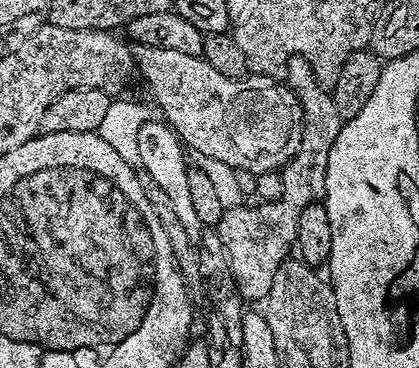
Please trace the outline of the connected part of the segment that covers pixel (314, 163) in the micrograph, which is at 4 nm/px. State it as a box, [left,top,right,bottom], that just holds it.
[218,57,341,301]

